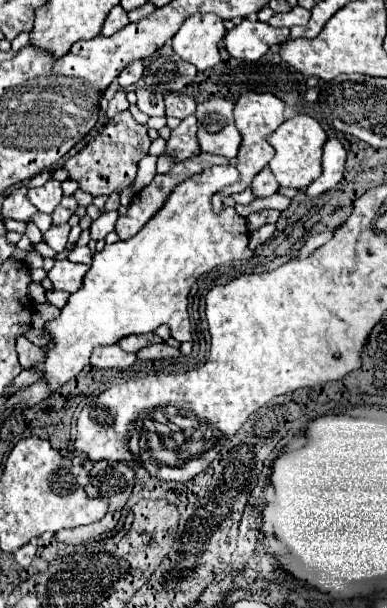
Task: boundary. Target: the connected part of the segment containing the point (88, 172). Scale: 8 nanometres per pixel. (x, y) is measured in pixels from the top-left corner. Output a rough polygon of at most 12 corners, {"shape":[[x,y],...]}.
{"shape":[[118,113],[64,163],[94,197],[132,185],[148,129]]}

